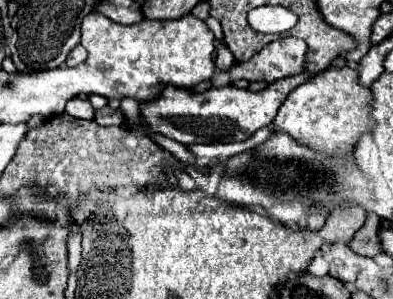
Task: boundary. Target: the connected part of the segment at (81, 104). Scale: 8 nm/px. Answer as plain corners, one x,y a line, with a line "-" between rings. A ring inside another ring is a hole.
73,97
67,101
67,107
65,107
65,113
77,117
77,119
87,119
87,121
93,121
95,117
95,109
89,101
85,99
79,99
79,97

